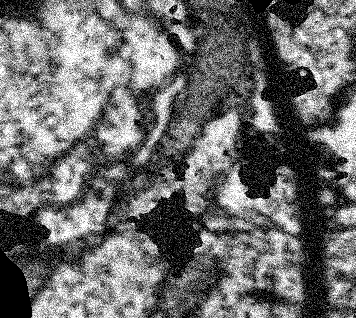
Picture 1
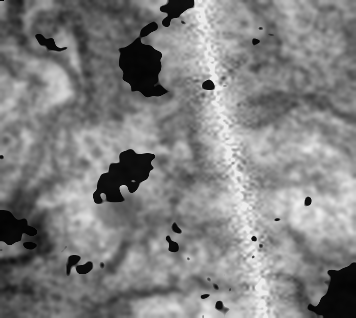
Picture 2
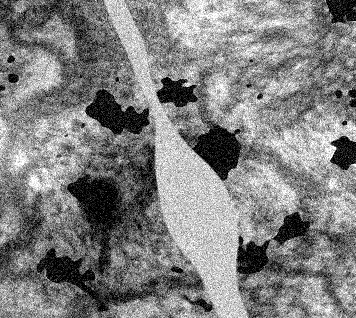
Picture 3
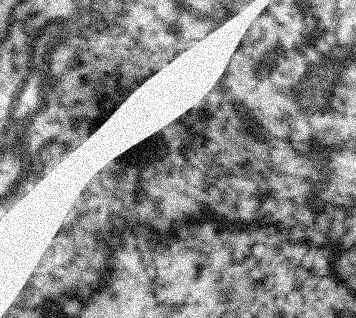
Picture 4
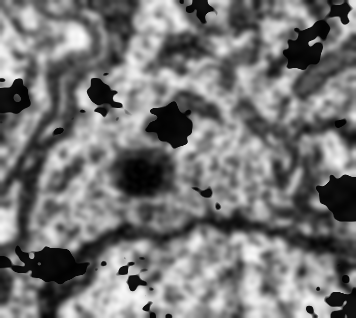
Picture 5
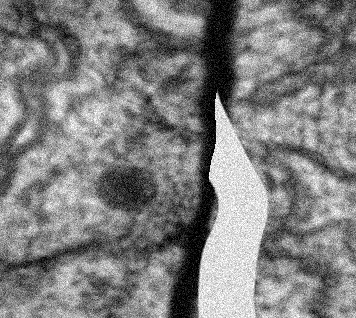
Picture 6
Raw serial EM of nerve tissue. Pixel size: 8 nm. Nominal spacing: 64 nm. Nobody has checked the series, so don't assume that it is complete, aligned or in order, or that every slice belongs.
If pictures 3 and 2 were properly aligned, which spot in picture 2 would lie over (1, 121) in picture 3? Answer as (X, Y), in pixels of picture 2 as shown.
(25, 130)

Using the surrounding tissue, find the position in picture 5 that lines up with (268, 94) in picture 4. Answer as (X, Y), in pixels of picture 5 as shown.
(265, 87)

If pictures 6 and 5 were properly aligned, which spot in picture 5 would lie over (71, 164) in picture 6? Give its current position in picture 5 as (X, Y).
(92, 152)

